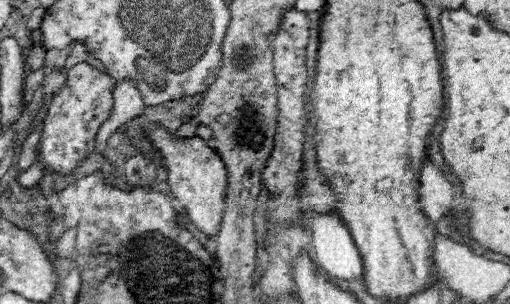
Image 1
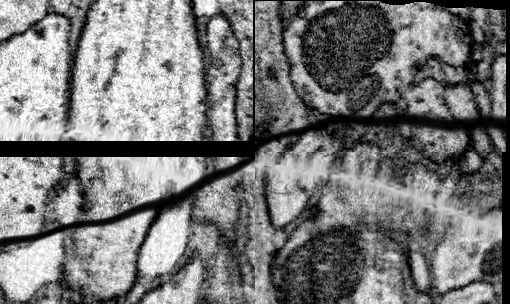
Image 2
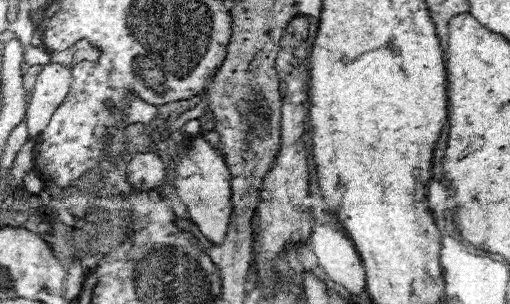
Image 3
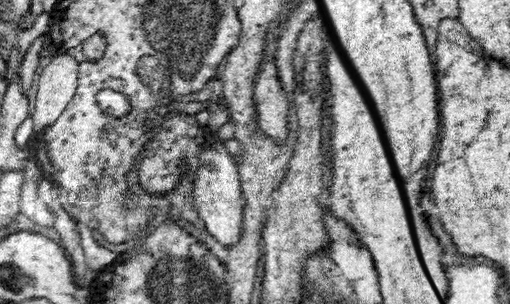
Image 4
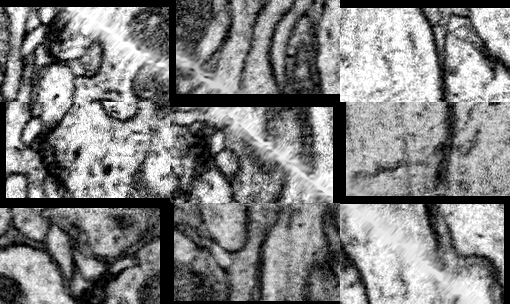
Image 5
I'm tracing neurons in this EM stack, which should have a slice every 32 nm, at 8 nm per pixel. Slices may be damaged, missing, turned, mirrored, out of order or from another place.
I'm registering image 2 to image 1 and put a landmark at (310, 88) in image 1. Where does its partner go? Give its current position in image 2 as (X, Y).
(204, 86)

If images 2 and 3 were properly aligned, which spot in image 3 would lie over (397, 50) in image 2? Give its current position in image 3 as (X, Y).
(116, 32)

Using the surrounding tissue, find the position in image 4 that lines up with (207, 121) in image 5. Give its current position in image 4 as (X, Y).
(217, 110)

